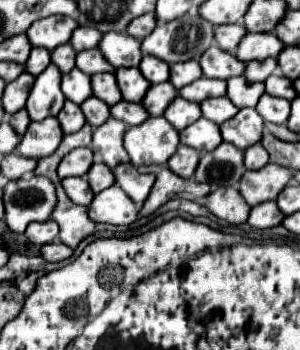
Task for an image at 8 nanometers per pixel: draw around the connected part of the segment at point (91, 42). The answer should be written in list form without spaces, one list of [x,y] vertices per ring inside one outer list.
[[[79,26],[73,36],[71,36],[71,46],[77,50],[77,52],[83,52],[83,50],[91,50],[91,48],[97,48],[99,46],[99,38],[103,34],[99,30],[91,30],[87,26]]]

